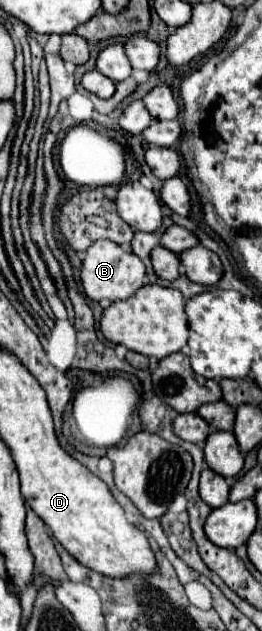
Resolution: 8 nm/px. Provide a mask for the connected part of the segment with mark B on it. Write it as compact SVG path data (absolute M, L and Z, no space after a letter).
M98 240L94 242L86 256L84 256L84 266L82 266L82 288L90 300L122 300L130 298L132 294L138 292L138 288L144 286L144 276L146 276L146 266L142 260L134 254L124 250L122 246L114 244L112 240Z

